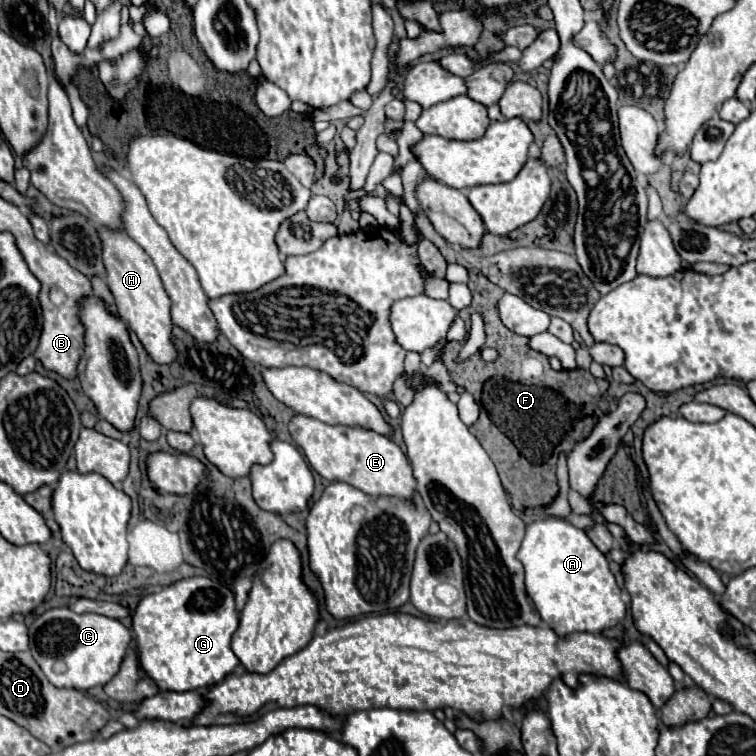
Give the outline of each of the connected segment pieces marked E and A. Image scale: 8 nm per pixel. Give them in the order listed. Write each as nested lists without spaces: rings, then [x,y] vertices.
[[[303,414],[289,422],[289,432],[303,448],[313,470],[329,482],[347,482],[369,496],[395,496],[401,500],[411,500],[417,492],[413,468],[407,456],[395,442],[377,432],[365,428],[329,426]]]
[[[535,520],[527,526],[527,534],[517,552],[517,558],[525,568],[527,594],[531,596],[543,622],[547,622],[557,636],[569,636],[575,632],[603,632],[623,620],[627,606],[621,600],[621,588],[609,570],[605,554],[597,550],[583,530],[567,524],[565,520]]]

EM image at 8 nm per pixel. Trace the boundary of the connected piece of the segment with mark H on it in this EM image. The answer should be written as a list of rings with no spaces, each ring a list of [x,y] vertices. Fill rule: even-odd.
[[[99,228],[99,238],[103,242],[103,262],[107,268],[107,286],[115,296],[119,316],[129,324],[137,334],[147,354],[155,364],[173,364],[175,362],[175,342],[171,340],[171,300],[163,288],[161,276],[153,266],[151,258],[135,244],[125,232]]]

